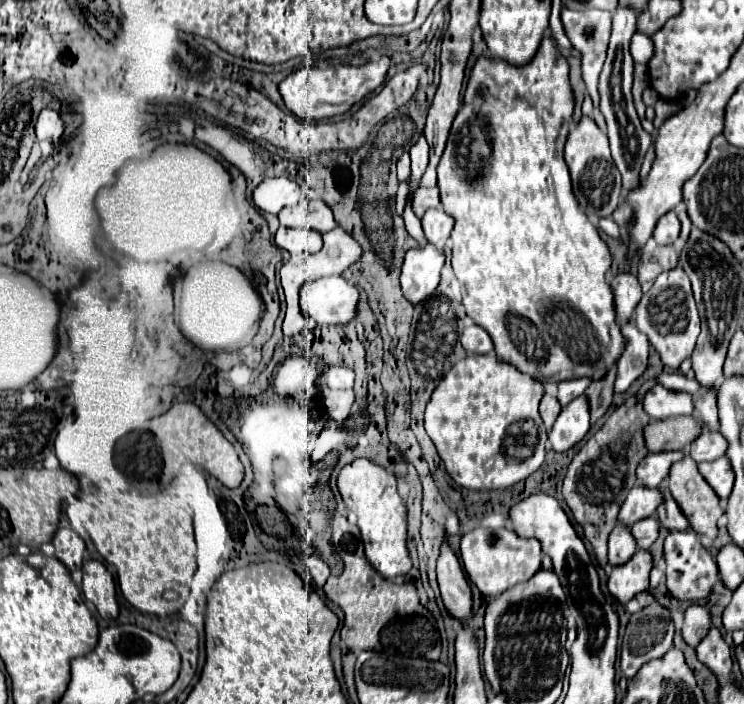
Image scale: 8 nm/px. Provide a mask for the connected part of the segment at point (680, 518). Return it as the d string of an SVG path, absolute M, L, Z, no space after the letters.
M661 487L661 491L667 493L667 503L663 503L663 507L659 507L659 511L657 511L661 525L667 527L669 531L687 531L689 529L687 517L681 513L681 509L675 503L675 499L671 497L671 493L665 487Z

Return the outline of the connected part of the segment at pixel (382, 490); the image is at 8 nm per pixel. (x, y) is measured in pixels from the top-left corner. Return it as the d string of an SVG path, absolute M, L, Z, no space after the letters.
M355 459L353 463L341 469L337 477L337 487L345 507L357 515L357 525L363 533L367 561L375 567L375 571L379 571L387 579L405 575L411 569L411 559L405 545L407 539L405 505L397 493L395 475L367 459Z

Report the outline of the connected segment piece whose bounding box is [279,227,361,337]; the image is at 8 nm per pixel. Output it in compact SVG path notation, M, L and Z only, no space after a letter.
M335 227L335 229L327 231L327 233L323 233L321 251L291 255L289 261L285 261L281 265L279 277L281 277L281 287L285 291L285 301L287 301L287 313L285 313L285 321L283 321L285 337L299 335L303 329L307 329L307 319L299 311L299 291L301 291L303 283L307 283L311 279L327 277L327 275L341 275L349 265L353 265L359 259L359 255L361 255L359 243L355 243L355 239L351 239L351 235L347 235L347 231L343 231L341 227Z

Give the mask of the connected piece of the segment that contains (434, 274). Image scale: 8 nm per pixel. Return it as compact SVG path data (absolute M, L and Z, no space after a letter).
M433 245L407 251L401 271L401 289L403 295L413 305L433 295L433 291L439 285L439 273L443 263L445 263L443 251L439 251Z

